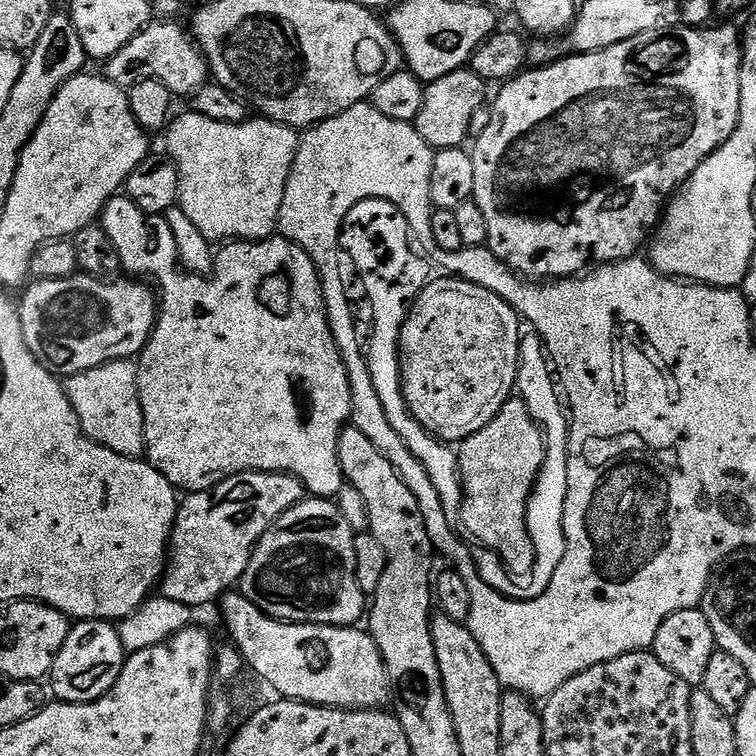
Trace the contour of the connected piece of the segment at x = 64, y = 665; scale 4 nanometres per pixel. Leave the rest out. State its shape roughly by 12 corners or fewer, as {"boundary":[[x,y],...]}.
{"boundary":[[82,620],[50,673],[65,704],[92,704],[118,682],[119,627]]}

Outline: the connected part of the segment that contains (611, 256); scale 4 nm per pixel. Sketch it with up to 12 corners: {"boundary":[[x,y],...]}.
{"boundary":[[738,27],[503,85],[486,247],[567,280],[649,243],[740,125]]}

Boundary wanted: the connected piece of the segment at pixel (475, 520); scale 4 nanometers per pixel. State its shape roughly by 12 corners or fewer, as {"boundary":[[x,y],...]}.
{"boundary":[[513,395],[459,441],[458,532],[510,578],[536,570],[544,429]]}

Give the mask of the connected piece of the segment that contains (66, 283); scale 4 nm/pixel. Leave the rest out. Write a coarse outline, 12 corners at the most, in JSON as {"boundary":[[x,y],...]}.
{"boundary":[[33,279],[28,349],[67,378],[139,357],[158,296],[139,279]]}

